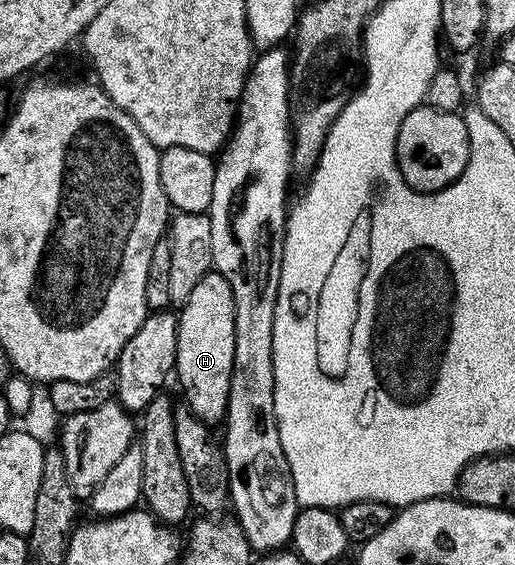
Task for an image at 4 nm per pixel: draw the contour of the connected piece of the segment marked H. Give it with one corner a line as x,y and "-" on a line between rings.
211,270
191,290
191,298
180,305
177,318
179,342
175,380
181,383
181,396
190,410
209,426
220,425
225,419
231,370
235,362
235,298
227,278

